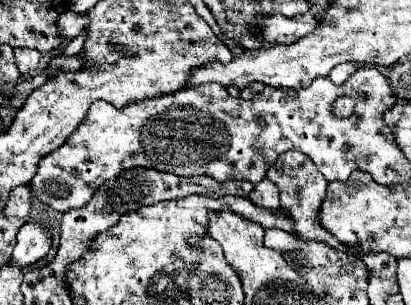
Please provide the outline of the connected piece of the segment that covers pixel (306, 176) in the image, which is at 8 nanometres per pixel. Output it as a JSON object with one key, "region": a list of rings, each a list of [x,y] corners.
{"region":[[[288,151],[282,155],[282,165],[276,165],[276,185],[282,193],[282,207],[290,211],[292,219],[296,221],[296,235],[302,239],[322,239],[324,243],[328,243],[330,247],[338,249],[338,251],[348,251],[354,253],[350,247],[342,245],[338,239],[334,239],[334,235],[330,235],[328,231],[324,231],[318,225],[318,209],[322,199],[326,197],[326,185],[328,181],[322,177],[322,173],[314,167],[312,159],[308,159],[304,153],[300,151]]]}

